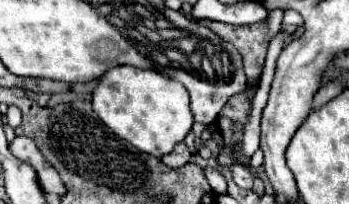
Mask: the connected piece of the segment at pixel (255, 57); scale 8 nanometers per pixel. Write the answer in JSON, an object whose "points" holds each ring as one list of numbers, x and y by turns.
{"points":[[200,20,200,24,212,28,220,38,228,40,230,44,234,44,240,50,240,54,244,58,244,70,246,70,248,82,256,82,260,78,262,68,264,68,266,50,268,50,266,22,258,22,258,24,250,24,250,26,230,26,230,24,222,24,222,22]]}

